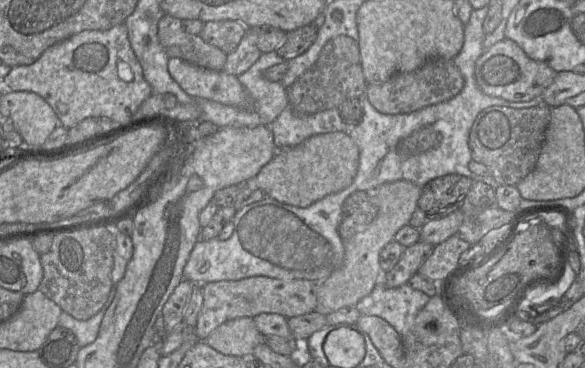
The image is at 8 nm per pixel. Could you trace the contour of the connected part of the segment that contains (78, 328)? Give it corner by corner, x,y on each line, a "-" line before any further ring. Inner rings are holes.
112,283
106,303
96,315
88,320
78,320
62,310
58,325
71,330
75,334
80,347
87,346
97,339
103,317
115,297
116,287
117,285

